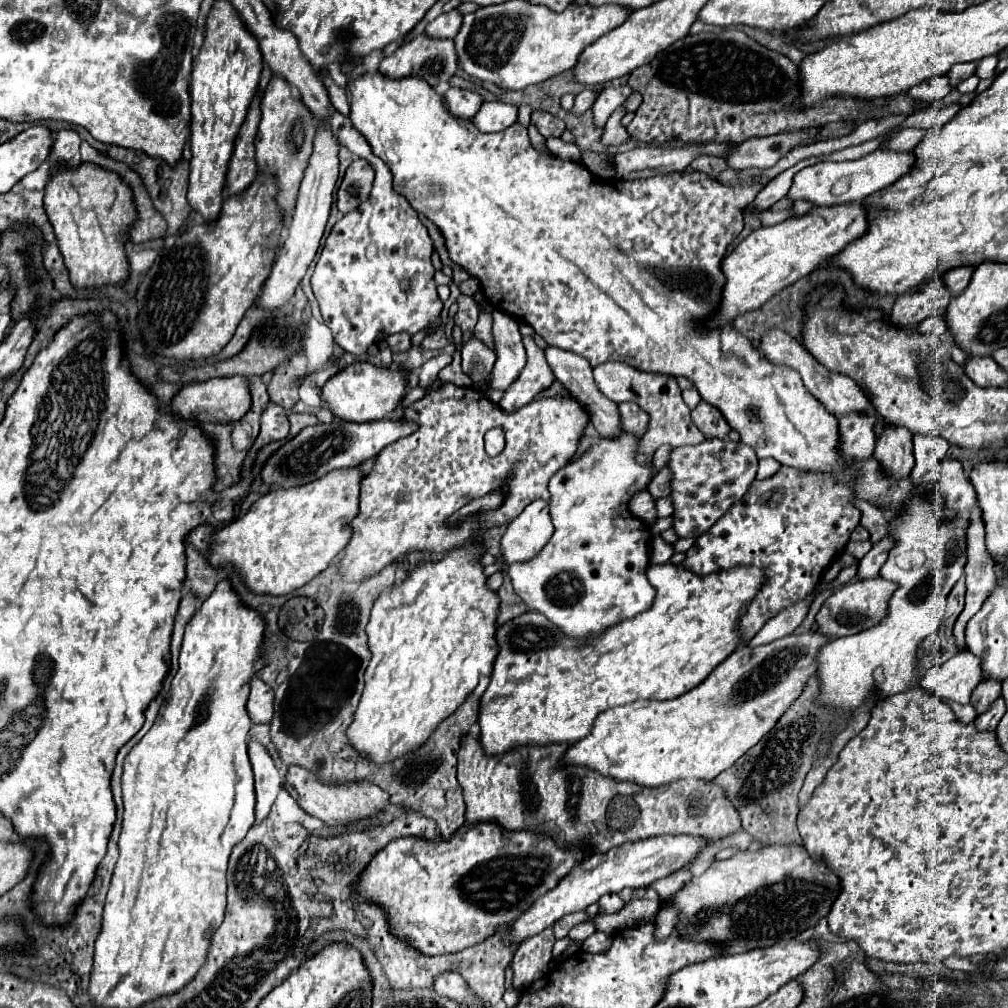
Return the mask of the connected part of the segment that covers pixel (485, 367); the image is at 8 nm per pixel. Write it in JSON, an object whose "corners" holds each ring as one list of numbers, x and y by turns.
{"corners":[[470,339,464,347,461,348,461,366,462,371,474,381,484,381,490,369,494,367,494,351,488,349,482,341]]}

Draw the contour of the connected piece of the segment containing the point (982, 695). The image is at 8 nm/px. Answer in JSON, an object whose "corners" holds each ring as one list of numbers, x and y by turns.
{"corners":[[980,681,980,683,978,683,978,687,974,689,974,693,972,693,972,697,970,697,970,703,974,705,974,709,976,709,978,715,982,715,982,713,988,709,988,705,990,705,996,697,1000,697,1000,693,1002,693,1000,687,1002,687,1000,681]]}

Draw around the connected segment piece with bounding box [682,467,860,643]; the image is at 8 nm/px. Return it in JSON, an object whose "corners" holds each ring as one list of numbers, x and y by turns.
{"corners":[[780,467,770,479,752,481,746,497,734,503,726,515,686,551,682,565,698,575,736,565,766,569,766,585,750,603,740,623,740,633,748,643,768,619,804,599,820,581,822,571,844,553,850,533,860,523,860,511,850,505,852,497,850,487,836,483,834,477]]}

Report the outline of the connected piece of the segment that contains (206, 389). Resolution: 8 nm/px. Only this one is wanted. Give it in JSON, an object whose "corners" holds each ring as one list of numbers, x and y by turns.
{"corners":[[218,377,202,383,186,385,172,401,172,407,186,419,198,419,200,423,232,423,242,419,250,409,250,389,246,389,246,377]]}

